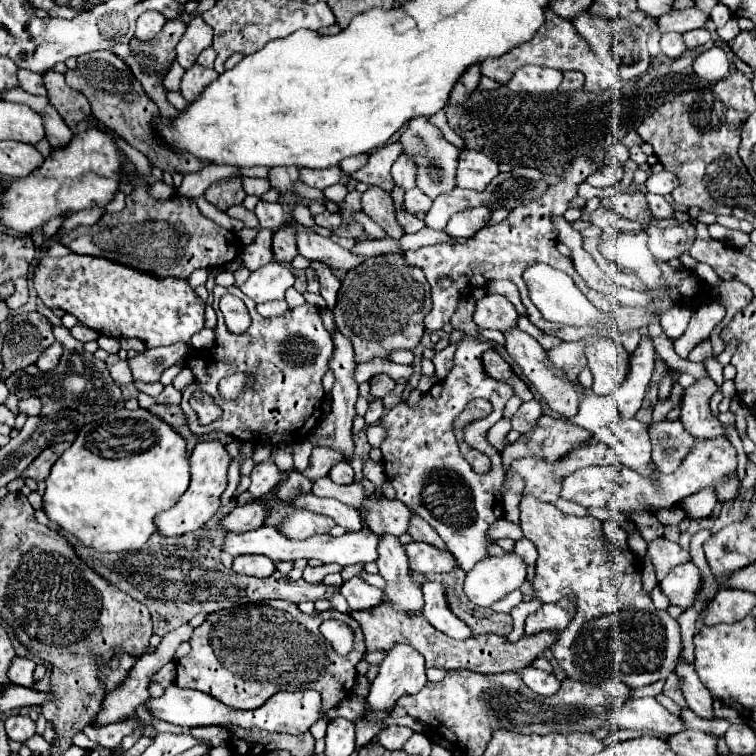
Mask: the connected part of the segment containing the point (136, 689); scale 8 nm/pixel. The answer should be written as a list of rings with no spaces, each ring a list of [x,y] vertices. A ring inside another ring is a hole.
[[[184,624],[184,626],[176,628],[174,632],[169,632],[166,636],[163,636],[162,642],[160,642],[160,646],[156,648],[154,654],[144,654],[144,656],[138,660],[138,664],[132,668],[132,672],[130,672],[130,676],[126,678],[126,682],[124,682],[118,690],[110,692],[110,694],[104,698],[102,710],[98,712],[98,718],[96,718],[96,726],[104,726],[104,724],[110,724],[110,722],[120,722],[122,716],[134,714],[140,704],[148,702],[148,700],[150,700],[150,694],[148,694],[148,682],[150,682],[150,678],[152,678],[164,664],[168,664],[168,662],[174,658],[176,648],[178,648],[184,640],[190,640],[190,636],[192,636],[192,628],[190,628],[188,624]]]

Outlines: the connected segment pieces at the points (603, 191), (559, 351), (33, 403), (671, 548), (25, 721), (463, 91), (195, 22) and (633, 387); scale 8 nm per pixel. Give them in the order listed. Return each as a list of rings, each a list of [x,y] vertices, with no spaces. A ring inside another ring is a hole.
[[[583,182],[578,187],[578,195],[585,198],[586,200],[598,197],[600,199],[610,197],[616,193],[617,186],[612,186],[608,188],[596,188],[590,186],[588,183]]]
[[[560,342],[556,348],[546,350],[546,354],[554,368],[562,370],[572,384],[578,384],[578,374],[587,365],[584,342]]]
[[[26,398],[26,400],[20,400],[18,406],[20,406],[20,412],[24,412],[28,416],[38,416],[42,402],[38,398]]]
[[[658,538],[658,540],[650,542],[648,544],[648,556],[654,564],[658,580],[662,580],[662,576],[666,576],[678,564],[690,562],[690,552],[682,550],[676,542],[670,542],[666,538]]]
[[[14,714],[6,718],[6,734],[14,742],[24,742],[36,734],[36,724],[30,720],[30,716]]]
[[[474,64],[472,68],[468,68],[464,72],[464,76],[458,80],[458,84],[454,86],[452,96],[450,96],[450,104],[464,104],[466,96],[470,96],[476,90],[480,76],[482,76],[480,74],[480,64]]]
[[[194,16],[186,28],[186,34],[182,36],[182,40],[176,46],[178,64],[184,70],[192,68],[196,64],[196,58],[200,56],[200,52],[212,46],[212,36],[214,36],[214,30],[200,16]]]
[[[644,334],[638,348],[630,356],[630,372],[626,374],[626,382],[622,382],[620,388],[614,392],[618,394],[618,408],[624,418],[634,418],[642,406],[654,370],[654,356],[654,342],[650,334]]]

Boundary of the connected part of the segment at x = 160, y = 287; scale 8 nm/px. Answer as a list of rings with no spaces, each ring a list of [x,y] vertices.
[[[68,254],[64,258],[50,258],[44,256],[34,266],[34,288],[38,298],[48,308],[62,308],[64,312],[70,312],[80,324],[112,338],[138,338],[148,348],[168,346],[174,342],[190,342],[192,334],[200,332],[204,328],[204,308],[206,304],[196,296],[196,292],[188,286],[186,280],[166,278],[156,280],[150,274],[132,270],[122,264],[112,264],[106,258],[94,258],[94,256],[80,256],[80,254]]]

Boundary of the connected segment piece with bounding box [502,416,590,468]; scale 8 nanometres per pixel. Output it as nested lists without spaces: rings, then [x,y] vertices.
[[[542,416],[532,432],[522,434],[518,442],[510,444],[502,452],[504,468],[508,468],[512,460],[522,456],[536,456],[546,462],[556,462],[570,450],[586,444],[586,440],[590,440],[590,432],[578,428],[576,424],[570,424],[570,420]]]

